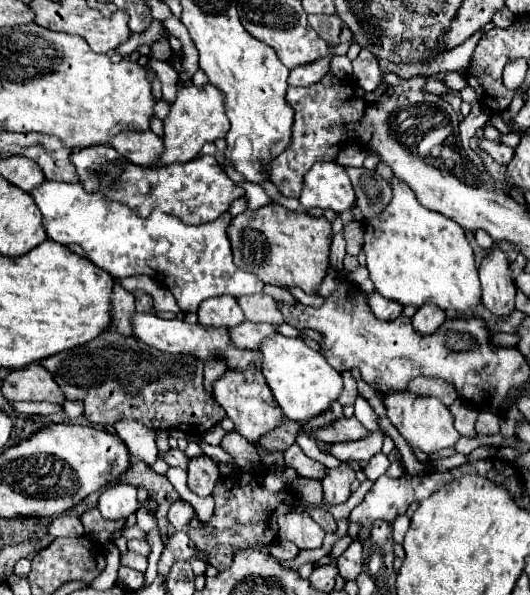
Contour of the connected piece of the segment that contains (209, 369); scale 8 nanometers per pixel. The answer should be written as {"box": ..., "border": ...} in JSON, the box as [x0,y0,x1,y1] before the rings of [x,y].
{"box":[204,359,227,393],"border":[[[222,359],[218,361],[210,361],[210,363],[204,363],[204,387],[208,393],[212,393],[212,383],[216,381],[216,377],[226,371],[227,367],[224,365]]]}

